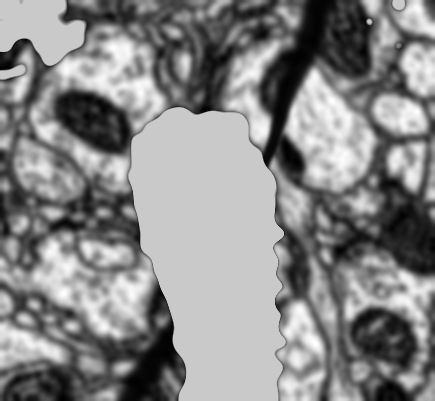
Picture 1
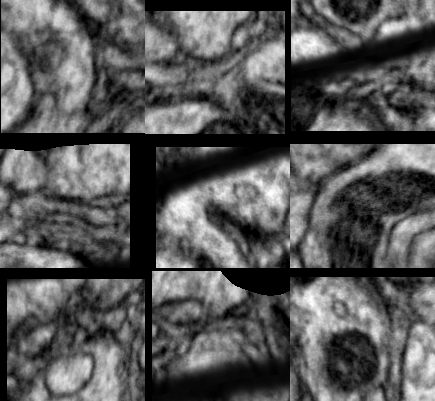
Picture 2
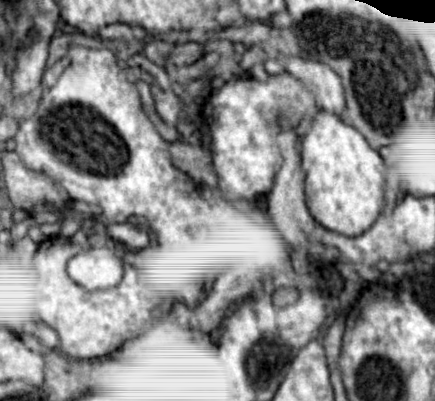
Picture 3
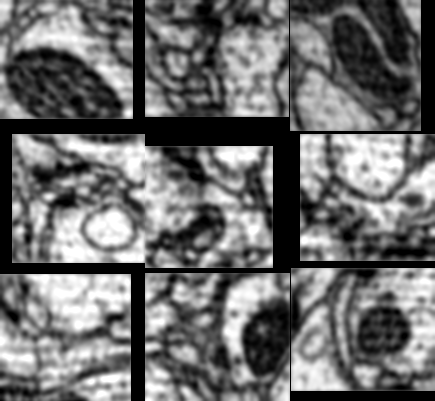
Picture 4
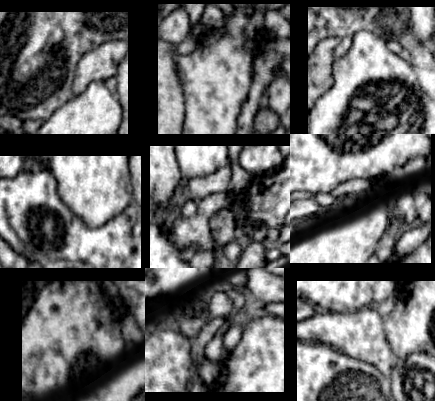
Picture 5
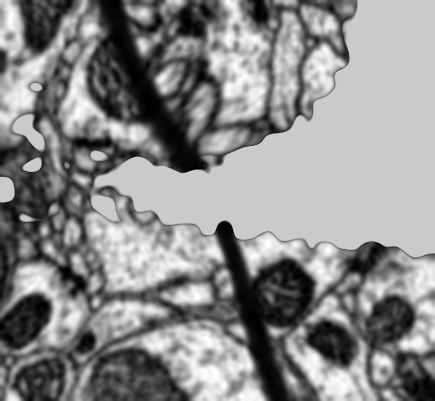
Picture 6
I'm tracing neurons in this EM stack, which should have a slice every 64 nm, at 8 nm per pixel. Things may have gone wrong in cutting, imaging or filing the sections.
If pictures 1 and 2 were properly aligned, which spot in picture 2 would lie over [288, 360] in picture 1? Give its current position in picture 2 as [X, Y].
[12, 73]

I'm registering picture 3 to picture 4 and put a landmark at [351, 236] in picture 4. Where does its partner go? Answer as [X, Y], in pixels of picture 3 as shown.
[327, 274]

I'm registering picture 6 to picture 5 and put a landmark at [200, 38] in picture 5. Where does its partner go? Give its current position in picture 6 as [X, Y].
[260, 12]

